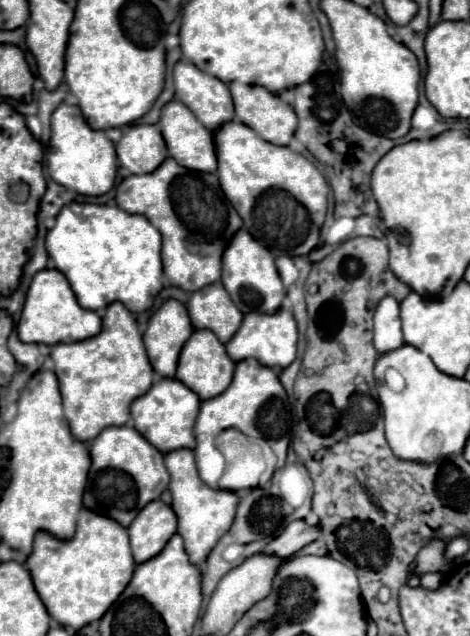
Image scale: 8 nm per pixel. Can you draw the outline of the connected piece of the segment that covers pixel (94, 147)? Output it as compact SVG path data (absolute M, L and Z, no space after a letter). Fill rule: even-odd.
M61 104L53 116L51 116L51 140L49 140L49 174L51 178L83 196L101 196L107 194L117 176L117 156L115 156L115 144L105 136L103 130L93 130L81 110L77 106Z

